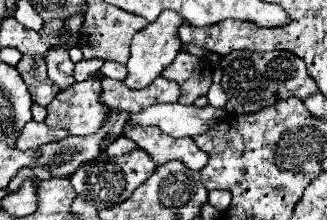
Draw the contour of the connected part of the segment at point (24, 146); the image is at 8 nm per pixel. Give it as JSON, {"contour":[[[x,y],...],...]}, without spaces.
{"contour":[[[28,122],[26,126],[24,126],[24,132],[22,132],[22,136],[18,138],[18,142],[16,142],[16,148],[18,150],[36,150],[36,148],[40,148],[40,146],[44,146],[44,144],[50,144],[50,142],[58,142],[58,140],[64,140],[64,138],[68,138],[70,136],[70,132],[66,132],[66,130],[62,130],[62,128],[50,128],[50,126],[46,126],[46,124],[40,124],[40,122]]]}

